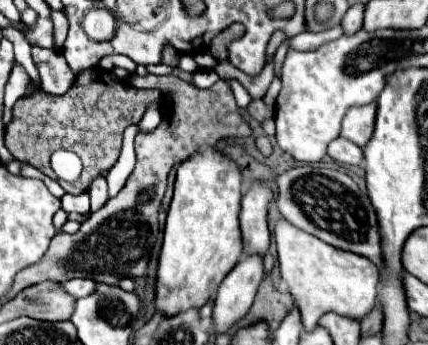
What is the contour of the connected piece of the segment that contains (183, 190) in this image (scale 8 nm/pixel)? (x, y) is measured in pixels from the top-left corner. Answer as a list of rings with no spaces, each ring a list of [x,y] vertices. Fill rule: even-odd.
[[[200,148],[178,166],[156,272],[154,306],[166,318],[210,302],[224,276],[242,258],[242,234],[238,226],[240,180],[238,166],[224,156],[216,156],[214,148]]]

